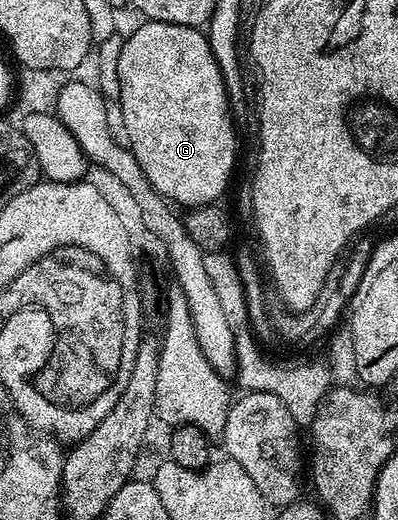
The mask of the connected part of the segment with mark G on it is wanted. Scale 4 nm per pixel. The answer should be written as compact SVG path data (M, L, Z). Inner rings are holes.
M145 20L143 24L123 38L121 53L117 57L122 128L128 136L126 145L137 157L146 178L169 202L185 207L219 202L219 197L228 189L228 180L236 165L237 126L211 44L199 28L151 20Z

